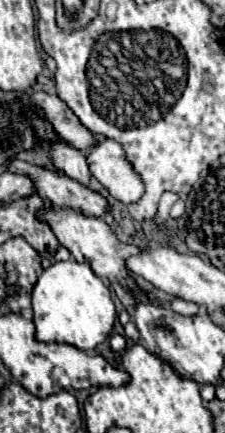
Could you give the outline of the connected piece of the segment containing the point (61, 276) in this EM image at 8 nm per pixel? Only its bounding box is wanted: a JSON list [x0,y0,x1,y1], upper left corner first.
[31,261,115,351]

